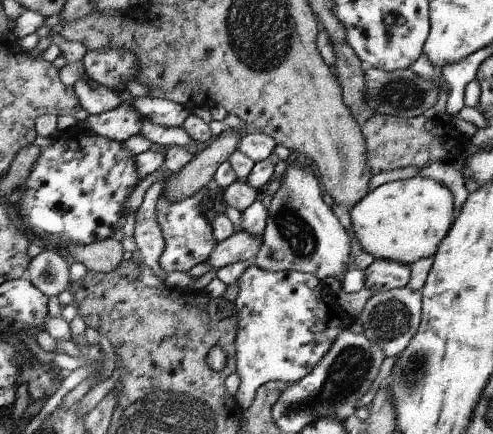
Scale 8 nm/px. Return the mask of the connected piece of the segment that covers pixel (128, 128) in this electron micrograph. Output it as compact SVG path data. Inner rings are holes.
M123 103L100 114L88 115L85 121L92 133L123 143L140 132L142 119L131 105Z

